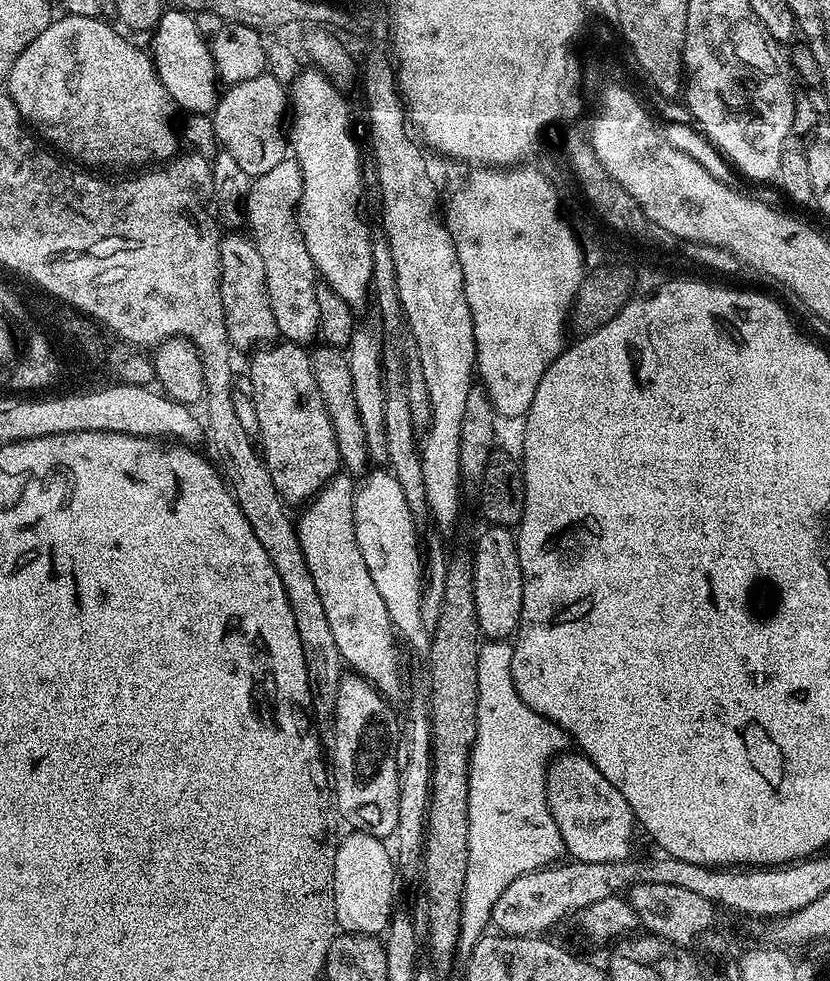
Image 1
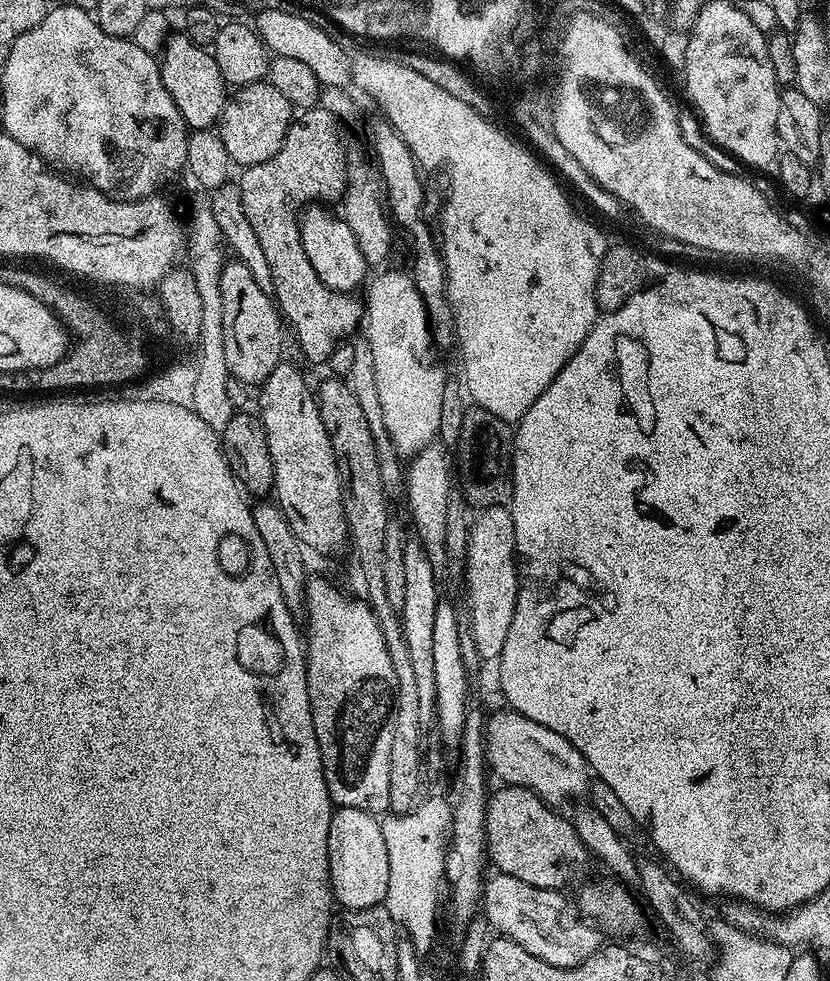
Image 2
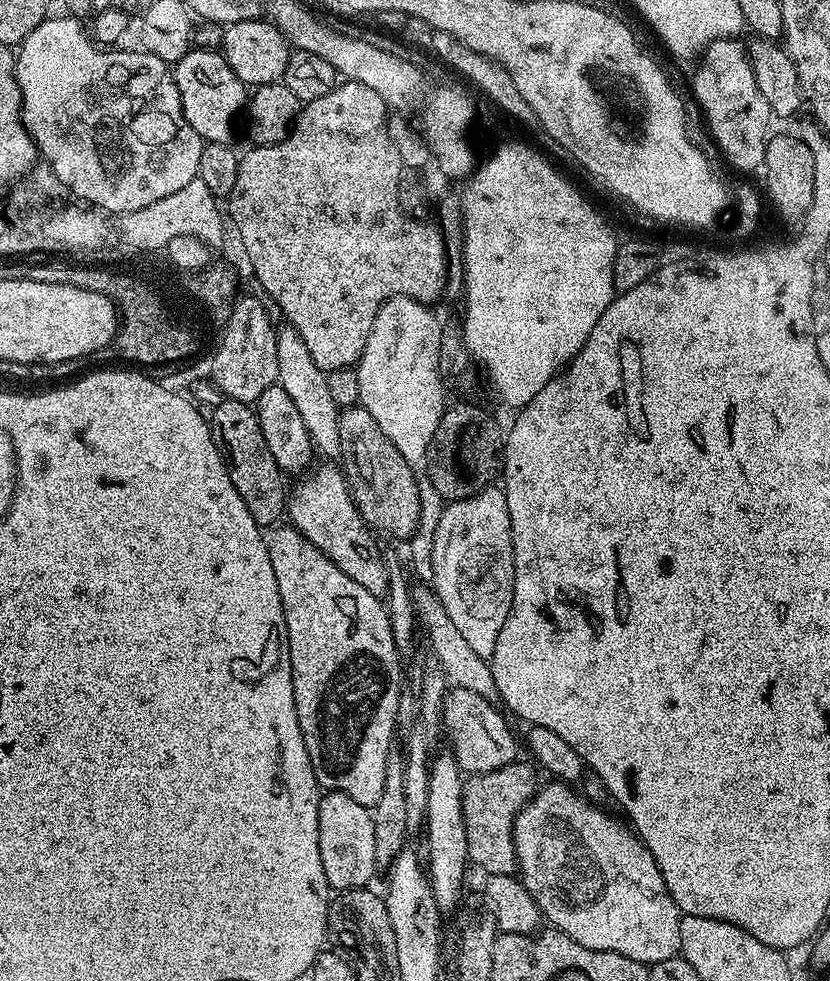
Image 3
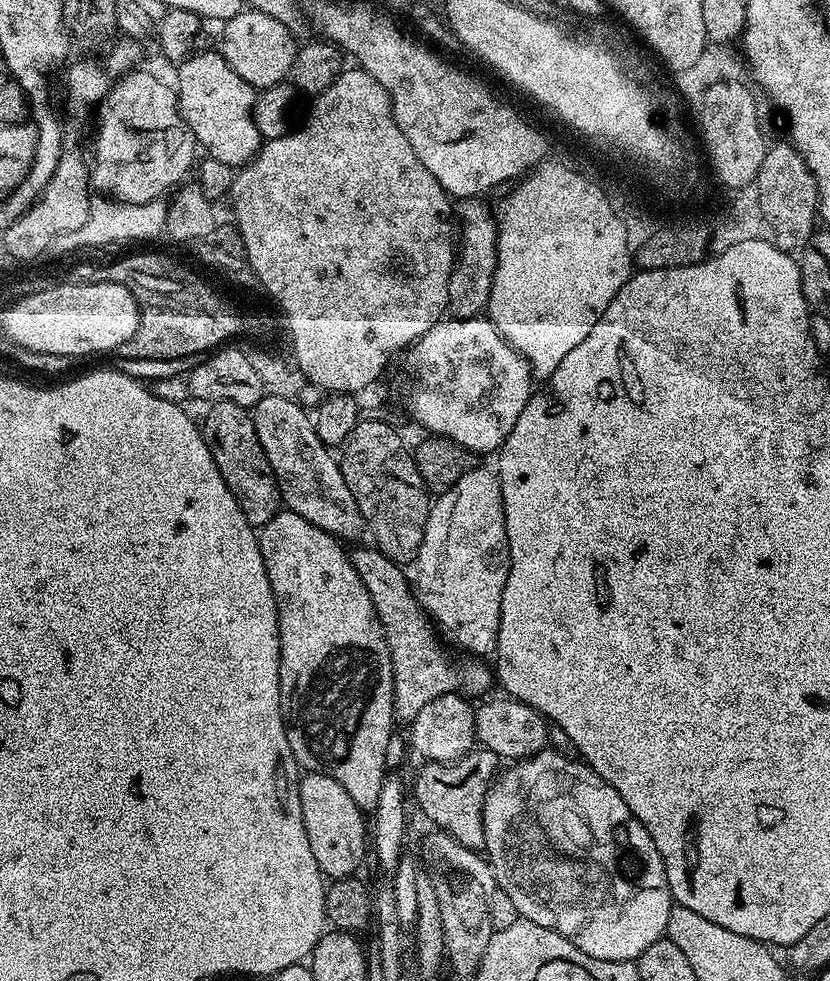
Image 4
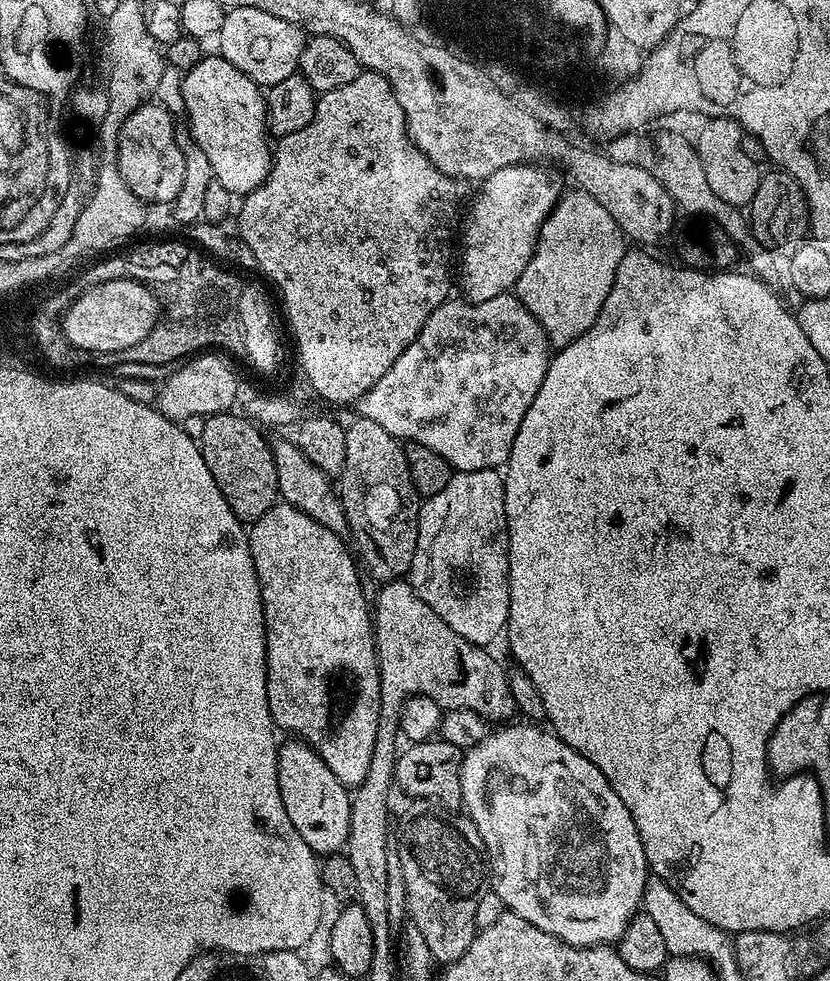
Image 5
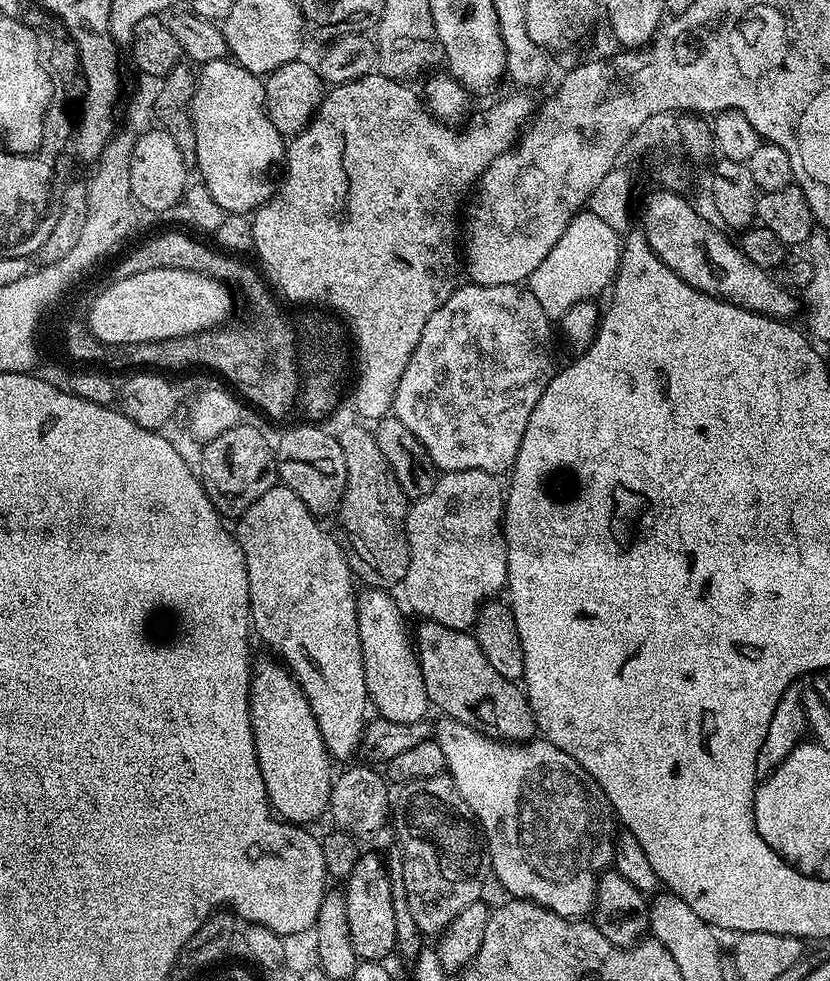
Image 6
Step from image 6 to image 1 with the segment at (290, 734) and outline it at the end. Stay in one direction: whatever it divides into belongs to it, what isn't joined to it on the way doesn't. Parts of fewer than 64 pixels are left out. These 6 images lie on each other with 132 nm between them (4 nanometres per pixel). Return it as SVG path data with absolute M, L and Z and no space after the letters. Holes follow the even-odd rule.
M349 831L344 841L336 844L336 857L334 858L334 914L336 926L341 933L353 932L363 936L379 937L388 930L394 911L392 899L396 896L396 880L398 871L386 854L383 839L371 836L365 832Z

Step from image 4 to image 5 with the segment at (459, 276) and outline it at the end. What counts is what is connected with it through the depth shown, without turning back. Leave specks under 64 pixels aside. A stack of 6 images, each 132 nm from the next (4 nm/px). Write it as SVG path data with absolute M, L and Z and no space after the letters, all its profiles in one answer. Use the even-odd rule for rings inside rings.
M535 163L515 164L494 170L479 181L480 189L464 220L464 253L458 256L458 288L464 291L461 293L468 303L486 302L486 298L498 298L498 294L515 289L540 241L546 218L562 195L561 173L551 170L556 171Z

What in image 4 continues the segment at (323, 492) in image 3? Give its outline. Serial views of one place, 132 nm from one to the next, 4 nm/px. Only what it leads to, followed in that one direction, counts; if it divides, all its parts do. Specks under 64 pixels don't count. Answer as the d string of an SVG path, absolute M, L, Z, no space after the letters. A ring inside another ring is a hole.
M376 546L351 549L352 565L358 570L358 578L366 586L366 594L374 602L376 617L384 628L384 637L390 650L390 662L394 670L394 716L397 721L410 722L422 710L422 706L435 704L441 698L459 694L465 698L483 697L491 684L494 672L483 659L464 658L461 664L452 661L442 641L436 637L437 629L420 603L417 593L404 577L405 569L380 552Z

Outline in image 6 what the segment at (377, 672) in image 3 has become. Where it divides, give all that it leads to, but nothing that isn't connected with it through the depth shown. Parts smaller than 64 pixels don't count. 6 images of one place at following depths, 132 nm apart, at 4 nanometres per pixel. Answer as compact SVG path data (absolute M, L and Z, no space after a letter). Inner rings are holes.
M285 486L266 490L266 494L247 508L235 524L234 535L246 558L251 627L258 640L260 635L261 642L272 651L269 653L291 672L302 694L306 694L306 702L310 702L310 710L314 710L314 722L318 722L318 730L322 730L329 756L336 762L348 760L357 755L369 715L368 708L370 712L370 701L364 681L362 642L356 617L358 588L355 588L352 568L344 557L341 541L336 541L320 525L323 523L312 514L302 498Z

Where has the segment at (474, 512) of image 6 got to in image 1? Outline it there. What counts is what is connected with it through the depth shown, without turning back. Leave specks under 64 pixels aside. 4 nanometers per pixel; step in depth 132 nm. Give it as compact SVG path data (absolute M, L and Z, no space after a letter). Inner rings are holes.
M485 527L480 541L474 544L474 598L476 599L476 617L480 623L481 633L488 640L508 640L520 627L522 610L522 569L516 553L515 535L507 528Z

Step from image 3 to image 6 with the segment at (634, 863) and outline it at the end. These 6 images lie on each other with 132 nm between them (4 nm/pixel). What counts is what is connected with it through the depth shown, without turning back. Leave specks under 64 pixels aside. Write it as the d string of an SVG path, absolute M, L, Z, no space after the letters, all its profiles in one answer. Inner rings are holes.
M441 715L434 724L434 739L442 750L442 758L447 775L452 777L452 785L458 790L458 794L470 806L470 810L476 816L476 822L480 825L480 831L484 837L486 851L490 857L490 872L502 887L508 891L509 897L518 900L529 900L546 910L550 910L559 916L569 918L584 918L593 911L596 903L596 883L600 881L601 873L611 869L616 854L615 835L618 831L617 821L614 819L612 805L609 804L606 794L596 785L594 778L582 770L582 766L570 754L558 750L550 741L543 738L533 738L527 742L509 742L507 740L491 740L489 736L483 736L478 730L466 726L460 720Z

